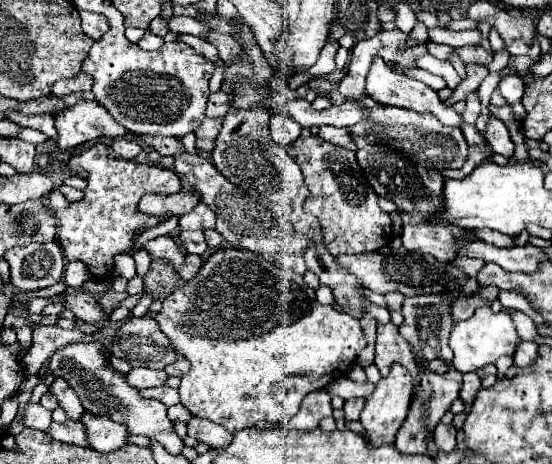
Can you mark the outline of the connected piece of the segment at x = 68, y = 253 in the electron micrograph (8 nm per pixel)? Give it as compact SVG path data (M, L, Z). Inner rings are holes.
M98 142L86 148L80 154L70 156L66 162L68 172L78 176L80 172L88 172L88 186L84 188L84 198L78 202L70 202L64 210L56 210L54 216L58 220L58 240L62 244L64 256L72 260L80 260L88 266L90 274L98 280L108 280L112 272L112 258L120 252L128 252L132 248L132 234L140 226L156 226L158 218L142 216L136 212L138 200L146 192L156 194L172 194L182 190L180 176L174 170L152 166L152 164L136 164L132 160L114 158L110 154L110 146Z

